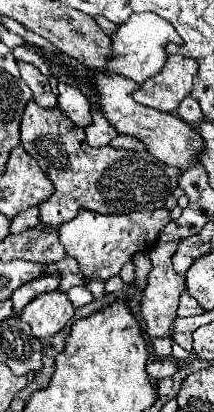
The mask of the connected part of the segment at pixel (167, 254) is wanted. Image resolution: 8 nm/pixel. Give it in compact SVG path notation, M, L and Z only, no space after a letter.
M172 240L172 242L166 242L164 246L156 246L156 248L150 250L152 270L148 274L148 284L146 284L146 290L142 294L142 316L148 324L148 336L152 336L152 338L168 336L172 340L172 356L176 360L182 360L182 358L188 358L188 352L180 344L174 342L174 320L178 318L178 314L176 314L178 298L186 290L184 276L178 274L172 266L172 256L176 254L178 244L180 244L180 240Z

